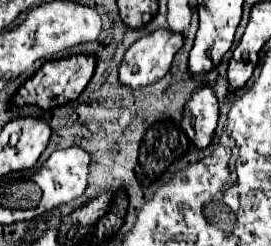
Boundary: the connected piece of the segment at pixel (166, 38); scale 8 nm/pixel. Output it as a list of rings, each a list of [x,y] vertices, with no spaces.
[[[158,29],[148,33],[148,37],[140,37],[124,55],[120,65],[120,83],[138,89],[160,81],[168,73],[182,43],[184,35],[172,35],[168,29]]]

